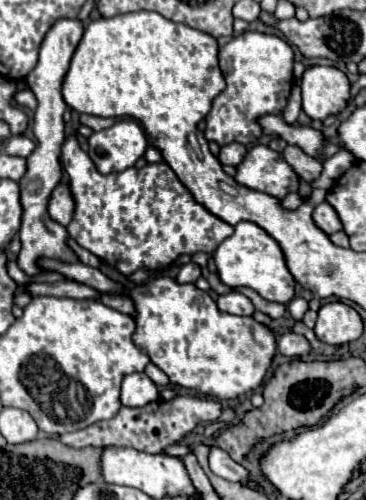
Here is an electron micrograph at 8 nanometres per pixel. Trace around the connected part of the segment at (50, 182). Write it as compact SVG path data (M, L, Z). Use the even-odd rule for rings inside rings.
M60 19L52 25L52 29L46 33L42 47L40 47L40 59L36 67L26 77L26 83L30 91L38 99L38 107L34 111L34 137L36 137L36 149L28 155L28 171L20 179L20 199L24 207L22 215L22 227L20 227L20 243L22 249L18 253L18 267L28 275L40 275L44 273L38 267L38 259L58 259L62 263L78 263L76 253L68 247L68 231L60 223L54 223L46 211L46 203L50 201L50 191L60 183L62 179L62 165L60 165L60 147L66 139L64 135L64 111L66 101L62 99L62 79L66 77L66 71L70 67L70 59L74 55L74 49L78 47L78 41L82 37L82 23L78 19Z

